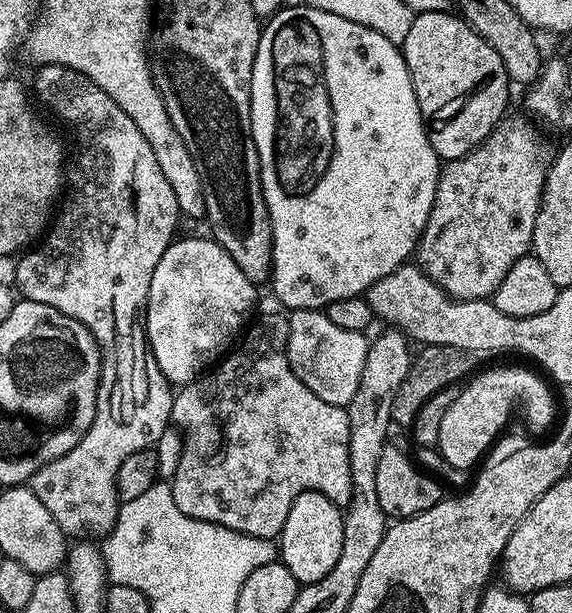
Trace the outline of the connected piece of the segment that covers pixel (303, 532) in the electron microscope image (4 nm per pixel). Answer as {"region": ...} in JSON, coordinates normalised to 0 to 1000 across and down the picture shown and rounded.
{"region":[[[528,801],[516,812],[505,830],[505,843],[498,843],[491,874],[491,915],[512,935],[512,941],[526,954],[552,951],[589,922],[589,909],[596,909],[596,883],[600,881],[600,834],[575,811],[552,801]]]}

